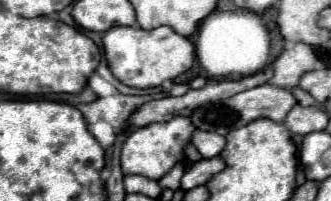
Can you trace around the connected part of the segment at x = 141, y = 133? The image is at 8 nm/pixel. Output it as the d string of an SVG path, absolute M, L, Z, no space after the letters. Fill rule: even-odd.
M174 116L170 122L162 124L148 124L142 128L136 128L134 132L128 134L122 146L122 172L124 174L140 174L152 180L160 180L168 170L172 170L180 160L184 160L182 146L190 142L190 136L194 132L194 124L186 120L186 116Z

